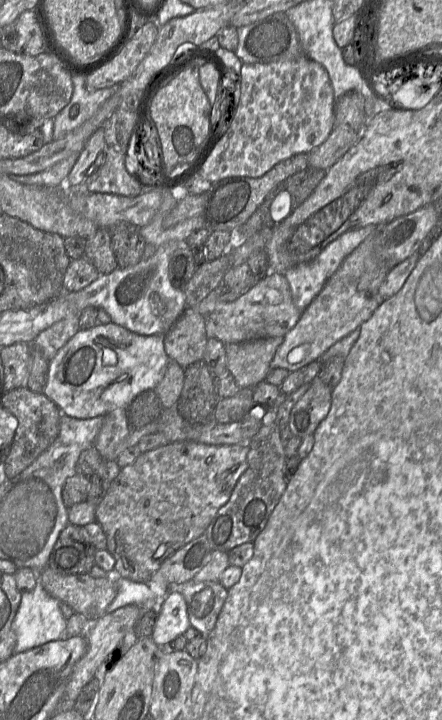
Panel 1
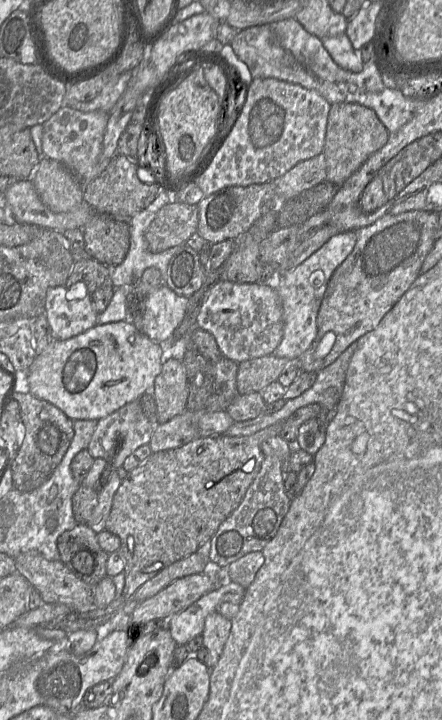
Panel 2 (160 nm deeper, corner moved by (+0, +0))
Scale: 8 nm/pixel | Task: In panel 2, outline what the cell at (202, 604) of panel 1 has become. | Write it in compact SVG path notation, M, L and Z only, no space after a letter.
M219 612L209 614L205 619L204 630L202 632L203 646L209 650L207 666L213 668L225 646L231 630L231 620L222 616Z

